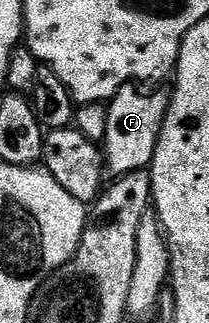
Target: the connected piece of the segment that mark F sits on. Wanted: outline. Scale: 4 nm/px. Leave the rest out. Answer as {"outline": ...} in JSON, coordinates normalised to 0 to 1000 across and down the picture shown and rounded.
{"outline":[[[641,260],[598,263],[512,325],[512,430],[483,461],[502,477],[502,523],[517,539],[565,542],[703,523],[742,489],[761,412],[809,322],[804,291],[679,288]]]}

